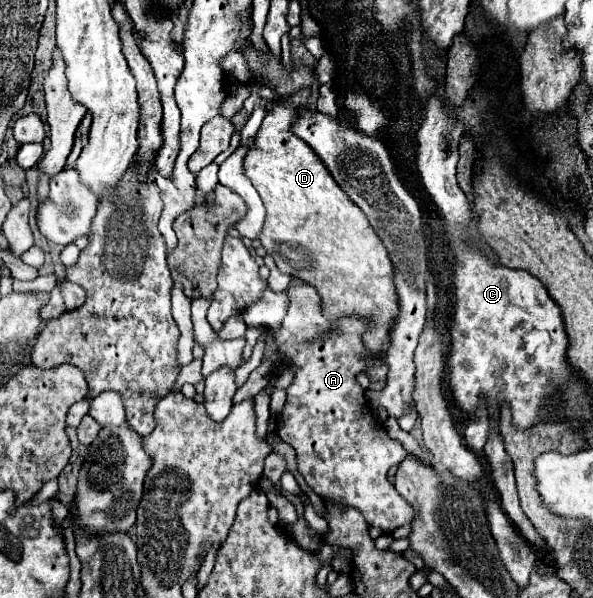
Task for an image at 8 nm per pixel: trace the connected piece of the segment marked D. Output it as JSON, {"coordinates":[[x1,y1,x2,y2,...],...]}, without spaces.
{"coordinates":[[310,89,298,91,288,101,278,101,272,105,268,115,262,121,260,131,254,137,254,145,248,149,244,157,244,173,250,177,252,185,258,189,264,207,266,207,266,223,260,235,260,243,268,255,274,257,278,269,282,273,290,273,308,285,312,285,322,297,322,313,330,321,338,321,342,317,362,317,370,323,370,327,362,333,364,347,378,357,390,345,390,329,398,317,398,295,394,285,394,267,378,233,368,223,366,215,342,193,340,185,332,179,330,171,316,157,316,153,294,133,290,133,290,125,296,119,298,107,302,107,310,97]]}

